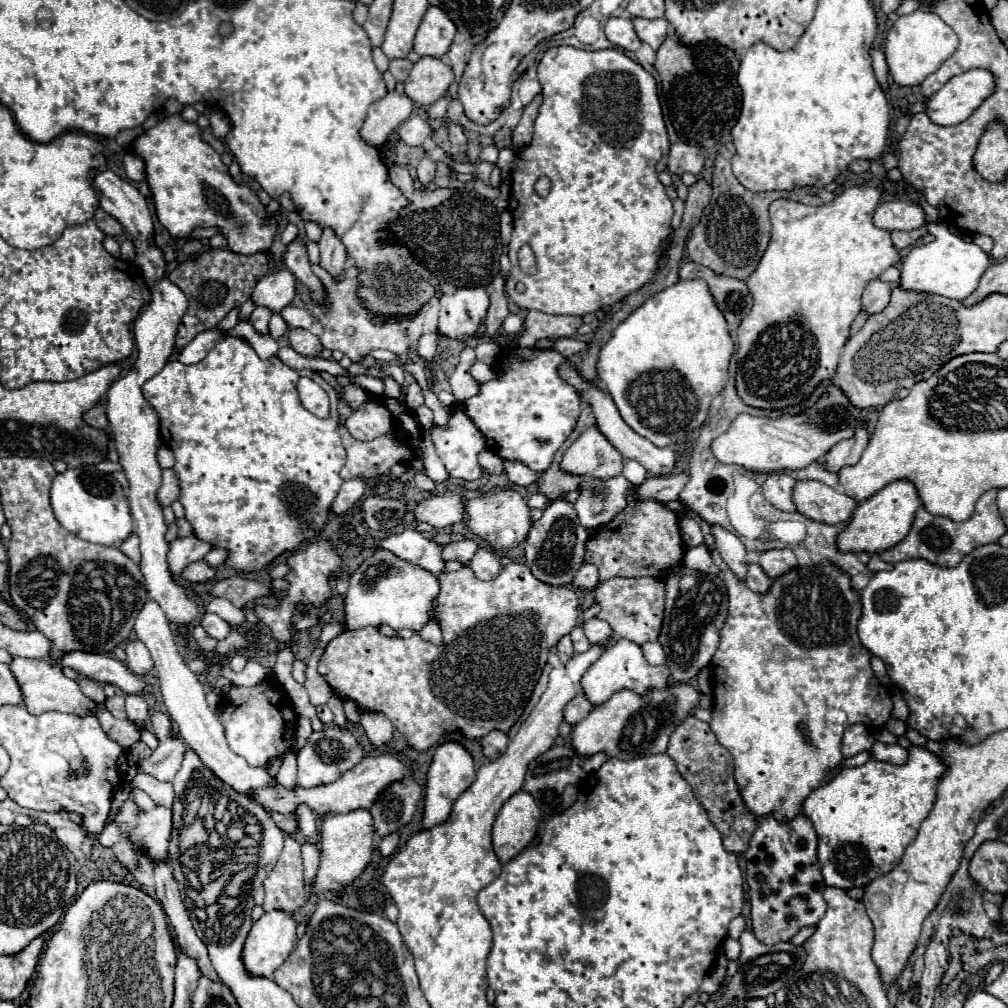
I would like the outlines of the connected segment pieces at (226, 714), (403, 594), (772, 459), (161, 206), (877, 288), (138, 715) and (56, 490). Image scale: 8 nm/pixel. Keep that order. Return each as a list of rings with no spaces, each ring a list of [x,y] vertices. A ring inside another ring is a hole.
[[[268,676],[252,688],[232,686],[222,700],[220,720],[226,730],[230,750],[242,756],[250,766],[266,766],[272,758],[282,758],[290,750],[292,732],[288,726],[296,724],[296,714],[290,702],[286,702],[284,692]]]
[[[374,550],[368,562],[362,562],[358,570],[350,576],[350,590],[344,602],[348,630],[358,630],[366,626],[378,628],[382,624],[388,624],[394,630],[400,628],[420,630],[424,624],[428,624],[430,614],[434,614],[434,620],[438,622],[434,608],[438,592],[440,584],[432,572],[416,568],[416,564],[408,564],[406,560],[400,560],[398,556],[392,556],[392,552],[388,550]],[[366,570],[368,570],[368,582],[366,582]]]
[[[828,384],[812,408],[800,414],[782,414],[778,418],[738,414],[730,428],[712,440],[710,450],[722,464],[736,464],[748,472],[780,472],[798,470],[822,458],[838,442],[852,438],[856,422],[866,422],[866,414],[852,406],[836,384]]]
[[[180,114],[168,116],[138,136],[128,146],[128,152],[144,160],[156,216],[172,236],[186,238],[196,227],[217,227],[226,240],[230,236],[228,248],[236,254],[256,254],[270,248],[276,236],[278,216],[268,218],[256,194],[232,180],[214,148],[202,140],[196,122],[184,120]]]
[[[872,280],[862,294],[862,310],[870,316],[876,312],[882,312],[890,302],[890,290],[892,290],[892,284]]]
[[[126,696],[126,716],[132,722],[146,722],[150,716],[148,702],[142,696]]]
[[[94,466],[68,468],[66,472],[58,474],[52,482],[50,500],[56,520],[68,532],[86,542],[100,546],[120,546],[134,532],[134,520],[130,514],[126,492],[112,478],[112,474],[104,474]]]

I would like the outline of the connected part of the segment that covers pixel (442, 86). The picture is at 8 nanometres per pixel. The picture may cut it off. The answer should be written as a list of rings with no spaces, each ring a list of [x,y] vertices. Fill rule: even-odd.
[[[424,56],[410,70],[404,80],[406,94],[420,106],[434,104],[436,100],[446,96],[448,86],[454,82],[452,68],[440,58]]]

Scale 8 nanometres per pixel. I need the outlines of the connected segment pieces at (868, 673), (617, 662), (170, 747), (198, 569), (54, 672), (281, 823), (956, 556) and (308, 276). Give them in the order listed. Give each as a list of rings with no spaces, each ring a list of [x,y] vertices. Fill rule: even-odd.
[[[686,510],[686,514],[700,524],[730,598],[728,618],[720,630],[720,646],[710,662],[714,684],[718,684],[714,686],[710,726],[718,742],[734,756],[734,776],[748,810],[754,814],[774,814],[778,820],[790,820],[800,812],[806,796],[844,760],[840,742],[846,726],[863,723],[876,730],[892,716],[892,698],[872,674],[872,652],[862,646],[856,634],[862,614],[860,596],[852,588],[850,576],[828,562],[810,568],[796,566],[774,578],[766,594],[756,594],[714,550],[710,526],[690,510]]]
[[[620,638],[612,646],[608,646],[604,650],[604,654],[588,668],[588,672],[582,676],[582,688],[584,688],[586,698],[594,706],[600,706],[618,690],[628,688],[628,690],[634,690],[638,694],[644,694],[652,688],[664,688],[668,684],[668,678],[670,678],[670,672],[666,666],[650,666],[644,660],[644,654],[636,642]]]
[[[156,726],[154,730],[162,730],[162,732],[156,732],[156,736],[160,738],[160,746],[152,752],[150,758],[142,760],[138,768],[162,782],[172,782],[176,772],[180,770],[186,744],[180,738],[174,738],[170,734],[172,730],[170,726]]]
[[[204,560],[192,562],[182,570],[182,578],[188,582],[206,582],[206,580],[214,578],[214,574],[216,574],[216,570],[208,564],[204,564]]]
[[[12,656],[12,662],[8,666],[10,666],[20,690],[22,690],[24,704],[26,704],[28,712],[42,714],[48,710],[56,710],[56,712],[78,714],[78,716],[88,716],[88,714],[96,712],[96,704],[80,692],[78,682],[74,682],[62,674],[60,666],[50,664],[46,660],[28,660],[22,656]]]
[[[268,810],[268,814],[272,816],[272,820],[276,822],[276,826],[278,826],[282,832],[286,832],[286,834],[296,834],[296,830],[298,830],[298,814],[296,814],[296,812],[284,816],[284,814],[278,814],[278,812]]]
[[[988,490],[986,494],[982,494],[972,518],[964,520],[964,522],[954,522],[946,516],[934,516],[924,506],[918,508],[908,536],[894,548],[884,550],[880,554],[880,558],[884,562],[892,562],[892,564],[902,562],[902,560],[912,560],[912,558],[924,558],[938,566],[958,566],[960,560],[966,554],[970,554],[974,548],[990,544],[990,542],[998,542],[998,538],[1006,532],[1004,520],[1000,518],[1000,512],[996,508],[996,494],[998,494],[998,490]]]
[[[294,238],[288,248],[286,248],[286,256],[284,256],[286,268],[312,290],[312,298],[316,302],[324,300],[324,288],[320,284],[320,280],[310,272],[310,264],[308,264],[308,252],[306,252],[306,240],[304,238]]]

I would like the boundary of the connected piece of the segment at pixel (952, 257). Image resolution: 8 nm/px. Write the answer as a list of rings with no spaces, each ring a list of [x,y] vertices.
[[[944,222],[930,224],[930,234],[938,236],[930,244],[914,246],[902,260],[900,286],[906,290],[932,292],[956,300],[968,298],[978,288],[982,274],[990,266],[990,256],[974,242],[966,242],[964,238],[952,234]]]

